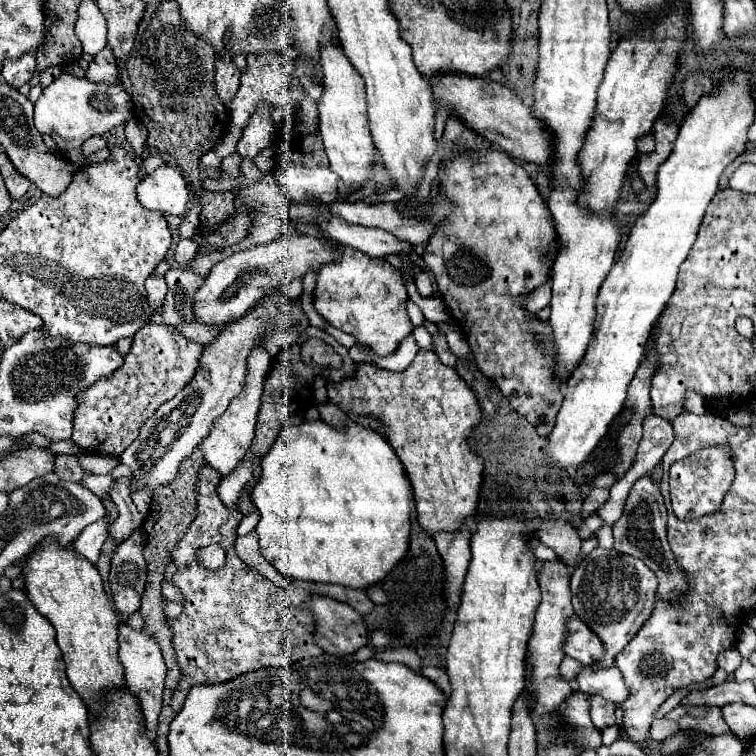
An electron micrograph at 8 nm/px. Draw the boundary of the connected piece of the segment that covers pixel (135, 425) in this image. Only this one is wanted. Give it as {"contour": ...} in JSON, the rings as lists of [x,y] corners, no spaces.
{"contour":[[[150,322],[134,336],[124,364],[110,376],[100,378],[78,394],[74,408],[72,442],[98,456],[120,456],[138,436],[140,426],[150,418],[160,404],[170,400],[184,384],[190,382],[198,368],[198,358],[204,346],[184,338],[172,326]]]}

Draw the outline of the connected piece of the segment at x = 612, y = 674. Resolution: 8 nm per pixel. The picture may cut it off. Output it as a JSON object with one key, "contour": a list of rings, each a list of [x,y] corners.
{"contour":[[[584,666],[576,676],[578,688],[586,694],[600,694],[610,702],[624,702],[628,696],[624,678],[616,666],[610,668],[592,668]]]}

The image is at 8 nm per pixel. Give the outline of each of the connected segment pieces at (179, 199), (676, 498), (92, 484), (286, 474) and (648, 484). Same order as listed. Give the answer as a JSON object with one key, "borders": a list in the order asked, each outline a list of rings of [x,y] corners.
{"borders":[[[[162,166],[156,172],[144,176],[136,188],[136,194],[144,208],[162,212],[164,216],[184,218],[188,212],[188,186],[182,174],[172,166]]],[[[720,444],[720,446],[706,446],[696,450],[692,456],[682,458],[670,466],[670,498],[672,498],[672,508],[678,520],[698,520],[702,516],[714,514],[726,490],[730,488],[734,480],[734,464],[730,458],[730,446]]],[[[89,475],[83,478],[82,484],[99,498],[107,497],[116,480],[110,475]]],[[[324,420],[286,426],[260,462],[260,480],[252,488],[252,502],[260,512],[256,526],[260,550],[290,580],[330,582],[368,588],[380,582],[408,550],[412,490],[404,466],[392,446],[372,428],[350,422],[336,430]]],[[[642,476],[634,482],[634,486],[630,488],[630,494],[626,498],[626,506],[624,512],[620,516],[618,522],[614,522],[612,526],[614,532],[614,548],[622,554],[640,558],[642,562],[646,562],[646,566],[650,570],[654,570],[656,578],[658,578],[658,598],[662,602],[680,602],[690,590],[690,576],[686,572],[682,572],[682,568],[678,566],[668,538],[666,538],[666,504],[664,504],[664,496],[658,488],[658,484],[650,478],[650,476]]]]}

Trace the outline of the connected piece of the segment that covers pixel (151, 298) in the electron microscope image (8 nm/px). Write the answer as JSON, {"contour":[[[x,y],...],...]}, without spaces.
{"contour":[[[150,274],[146,278],[146,292],[148,292],[148,302],[150,306],[156,310],[162,306],[162,300],[166,296],[166,282],[164,278],[156,276],[156,274]]]}

